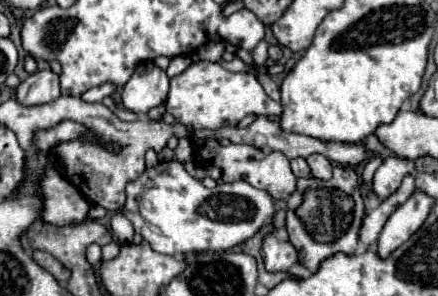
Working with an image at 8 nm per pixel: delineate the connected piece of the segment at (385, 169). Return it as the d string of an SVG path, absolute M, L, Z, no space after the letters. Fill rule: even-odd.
M387 157L383 159L381 167L375 173L373 179L373 191L379 195L379 199L389 197L393 191L399 189L405 175L415 171L415 161L405 157Z

